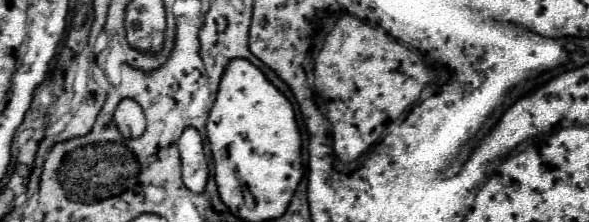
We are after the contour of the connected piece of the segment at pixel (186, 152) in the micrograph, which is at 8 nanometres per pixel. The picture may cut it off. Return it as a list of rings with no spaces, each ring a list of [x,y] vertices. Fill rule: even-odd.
[[[187,127],[183,131],[183,135],[179,137],[179,153],[183,165],[183,183],[193,193],[201,193],[207,183],[207,161],[197,129]]]

